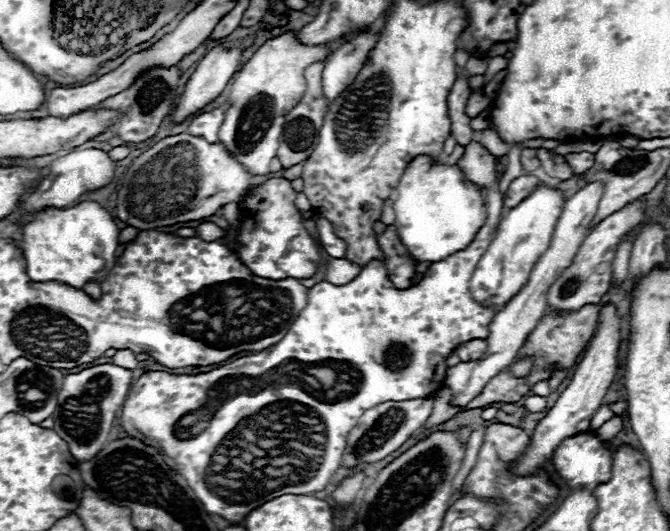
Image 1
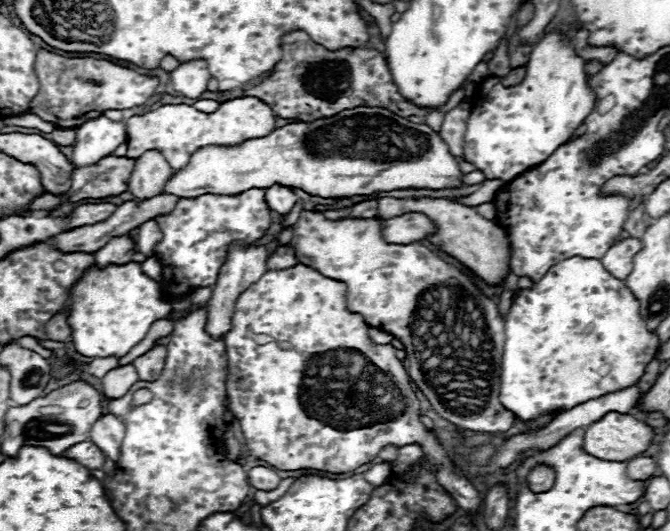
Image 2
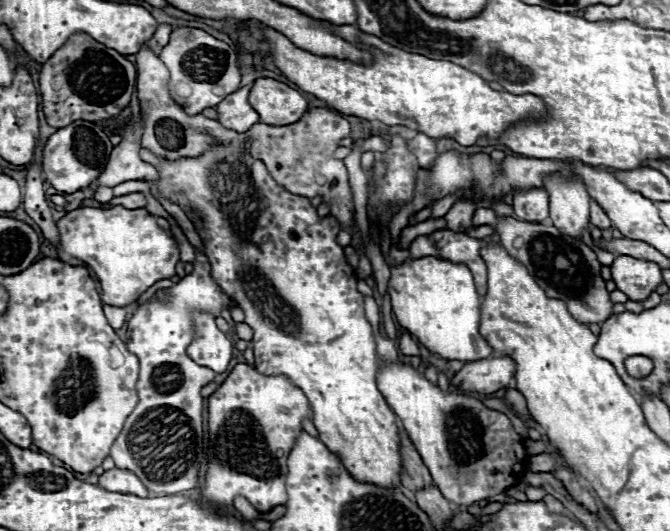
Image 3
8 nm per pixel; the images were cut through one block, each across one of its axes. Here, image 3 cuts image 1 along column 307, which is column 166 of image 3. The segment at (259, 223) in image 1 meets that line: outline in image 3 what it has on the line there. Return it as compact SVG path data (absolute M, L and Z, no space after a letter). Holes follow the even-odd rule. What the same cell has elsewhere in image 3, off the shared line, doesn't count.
M76 208L58 220L58 232L62 240L58 258L72 266L84 262L94 270L102 288L102 302L118 308L136 302L138 296L158 280L172 278L176 274L176 264L180 262L178 242L170 232L162 230L156 216L144 208Z

